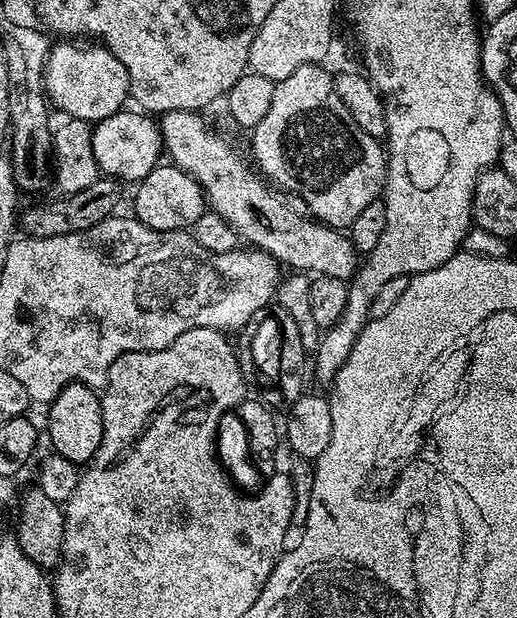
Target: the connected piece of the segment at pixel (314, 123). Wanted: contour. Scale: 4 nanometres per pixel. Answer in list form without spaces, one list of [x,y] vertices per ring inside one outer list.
[[[319,64],[302,66],[293,72],[293,76],[285,76],[285,80],[275,83],[269,112],[250,131],[251,150],[259,165],[258,173],[272,187],[284,186],[285,189],[292,190],[324,226],[351,228],[354,227],[357,216],[361,216],[365,208],[376,205],[384,193],[387,184],[387,155],[384,143],[369,136],[369,132],[357,124],[350,108],[335,90],[332,71],[322,70],[323,68]]]

